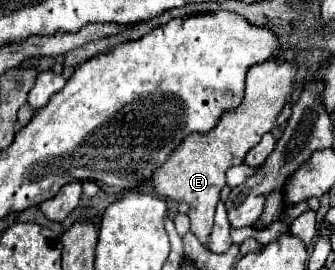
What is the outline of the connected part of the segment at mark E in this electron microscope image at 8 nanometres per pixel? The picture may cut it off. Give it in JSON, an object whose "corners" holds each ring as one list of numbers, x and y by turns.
{"corners":[[271,57,265,63,253,65,247,71,245,97,241,105,225,111,219,117,217,127,213,127,209,133,187,135,179,143,179,147,169,155,167,163,157,167,155,173,151,175,149,183,159,195,163,195,165,199,189,203,191,233,197,235,197,239,203,245,213,227,213,215,219,203,219,193,225,187,227,169,241,165,247,151,253,149,265,133,275,129,279,113,283,111,285,103,291,99,295,77,297,77,297,61,285,61,279,57]]}

